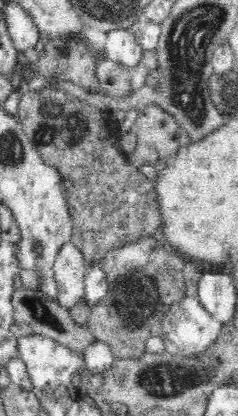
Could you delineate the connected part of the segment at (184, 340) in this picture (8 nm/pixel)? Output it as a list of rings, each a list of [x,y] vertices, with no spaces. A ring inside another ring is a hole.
[[[181,295],[174,300],[172,306],[170,306],[170,312],[164,316],[162,332],[159,336],[162,338],[165,351],[168,354],[192,357],[202,354],[217,339],[222,326],[222,323],[206,312],[198,298]]]

